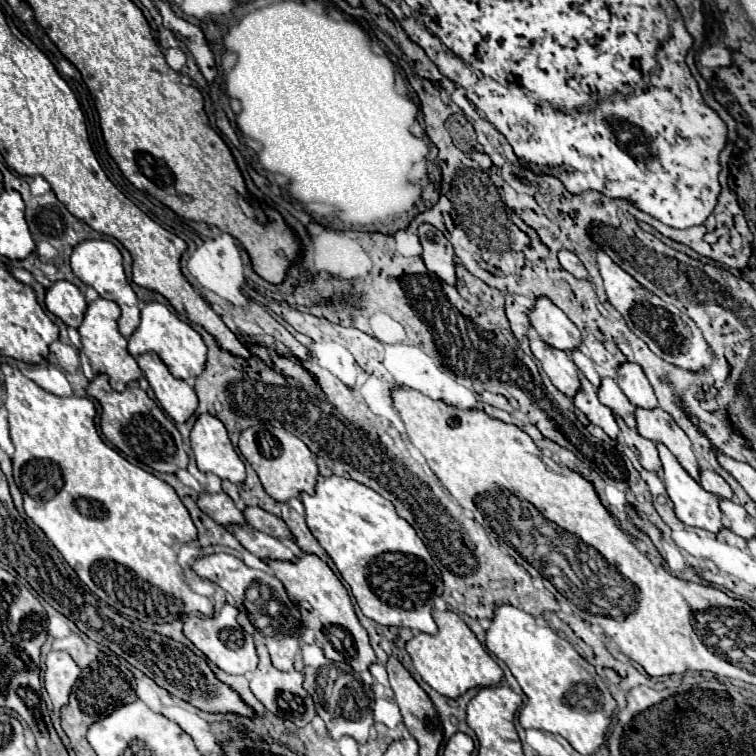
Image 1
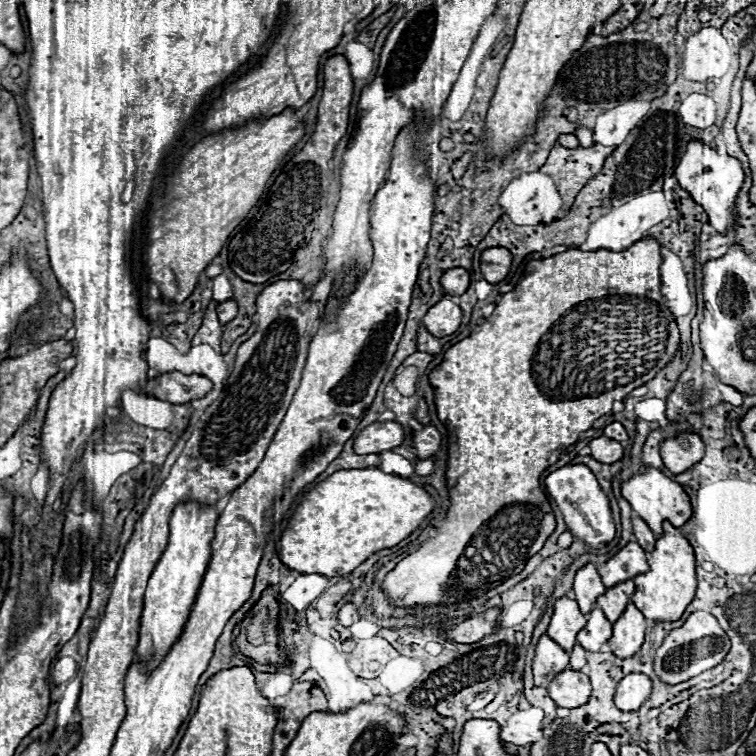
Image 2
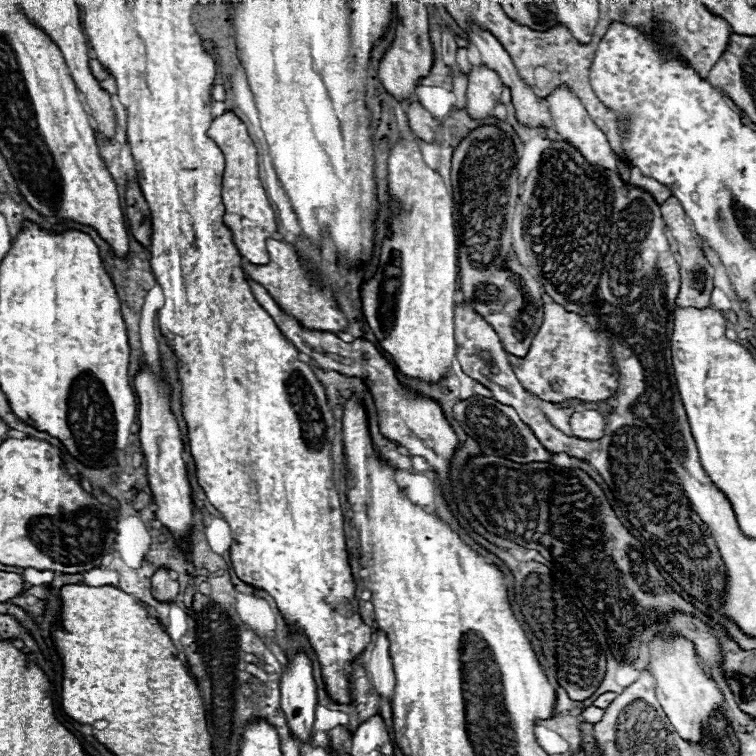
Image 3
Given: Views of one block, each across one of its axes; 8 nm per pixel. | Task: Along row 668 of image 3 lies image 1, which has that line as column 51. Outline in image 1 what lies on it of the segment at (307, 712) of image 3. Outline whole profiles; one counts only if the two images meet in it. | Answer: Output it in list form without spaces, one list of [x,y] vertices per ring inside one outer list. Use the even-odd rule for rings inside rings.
[[[58,280],[46,290],[46,308],[66,326],[78,328],[86,312],[84,294],[70,282]]]

